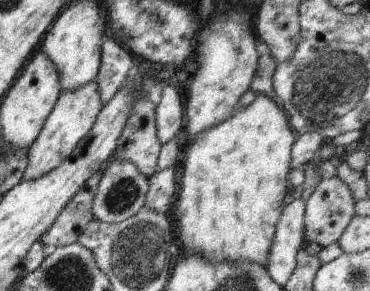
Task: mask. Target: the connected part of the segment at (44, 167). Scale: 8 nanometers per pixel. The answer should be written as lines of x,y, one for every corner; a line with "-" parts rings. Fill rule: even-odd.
95,81
74,91
61,91
42,126
40,135
29,145
28,165
22,173
23,181
38,179
62,165
62,162
76,149
79,141
92,129
102,106

